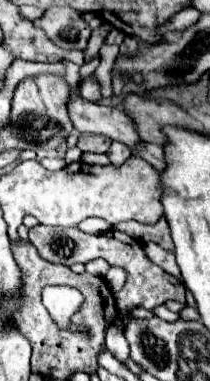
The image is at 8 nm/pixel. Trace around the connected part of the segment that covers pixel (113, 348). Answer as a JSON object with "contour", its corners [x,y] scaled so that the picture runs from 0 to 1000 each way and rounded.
{"contour":[[[548,840],[538,856],[510,866],[510,919],[576,950],[595,955],[595,945],[614,945],[614,903],[586,882],[586,845],[576,840]]]}

